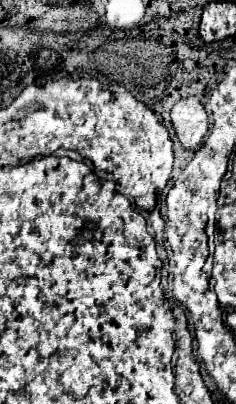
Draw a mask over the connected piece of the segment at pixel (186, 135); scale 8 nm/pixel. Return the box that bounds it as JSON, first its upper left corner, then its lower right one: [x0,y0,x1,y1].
[172,97,208,149]

